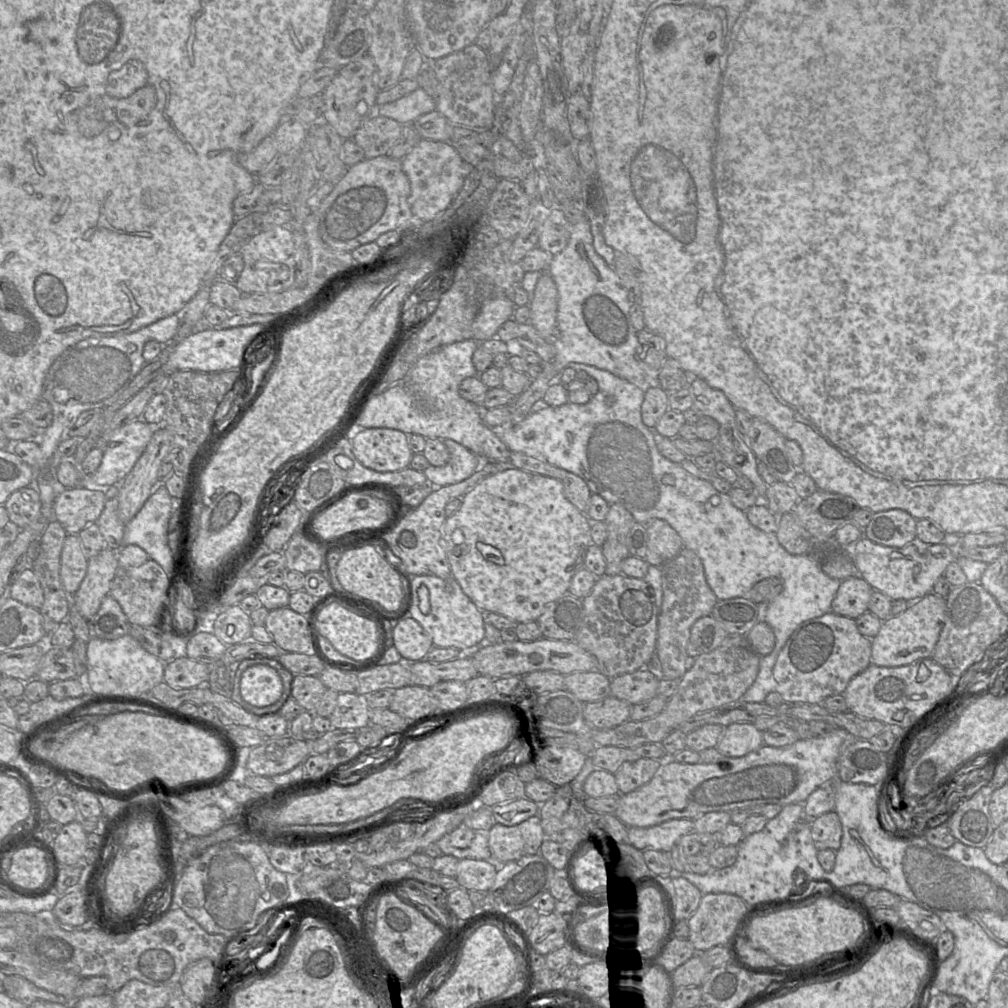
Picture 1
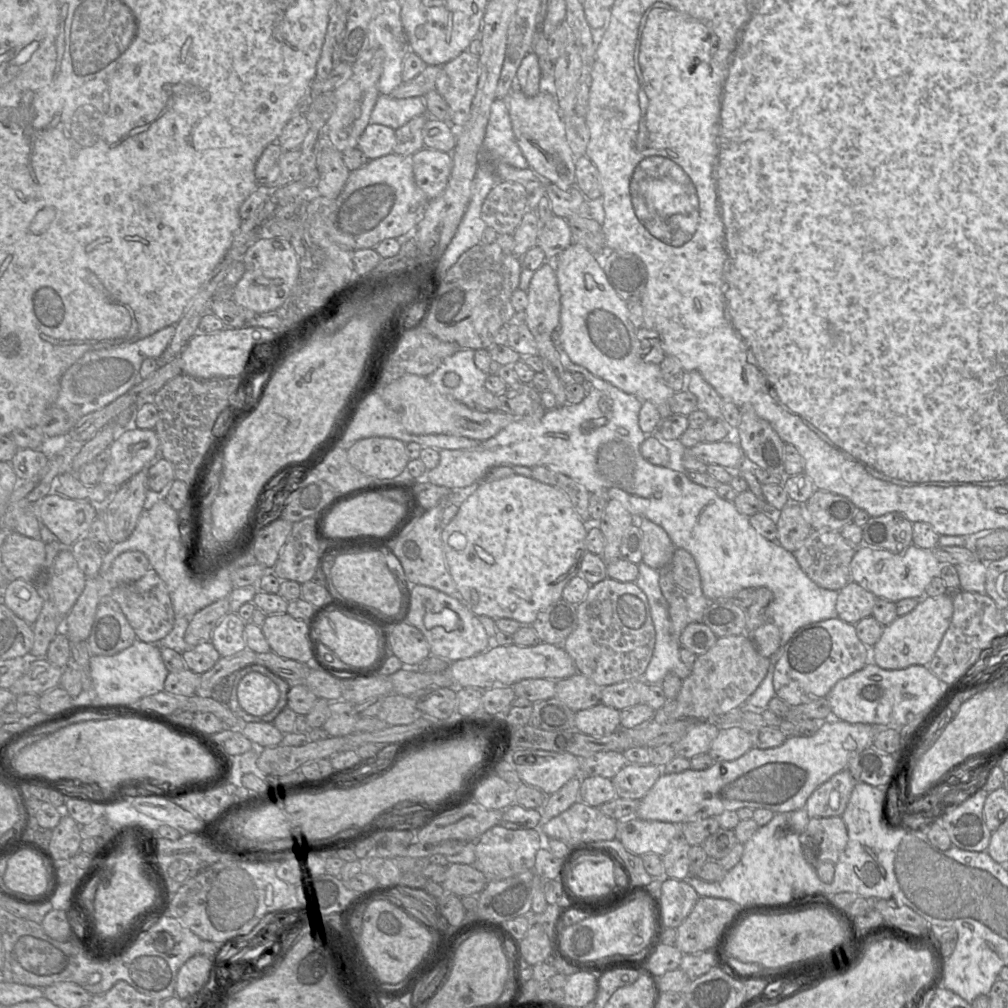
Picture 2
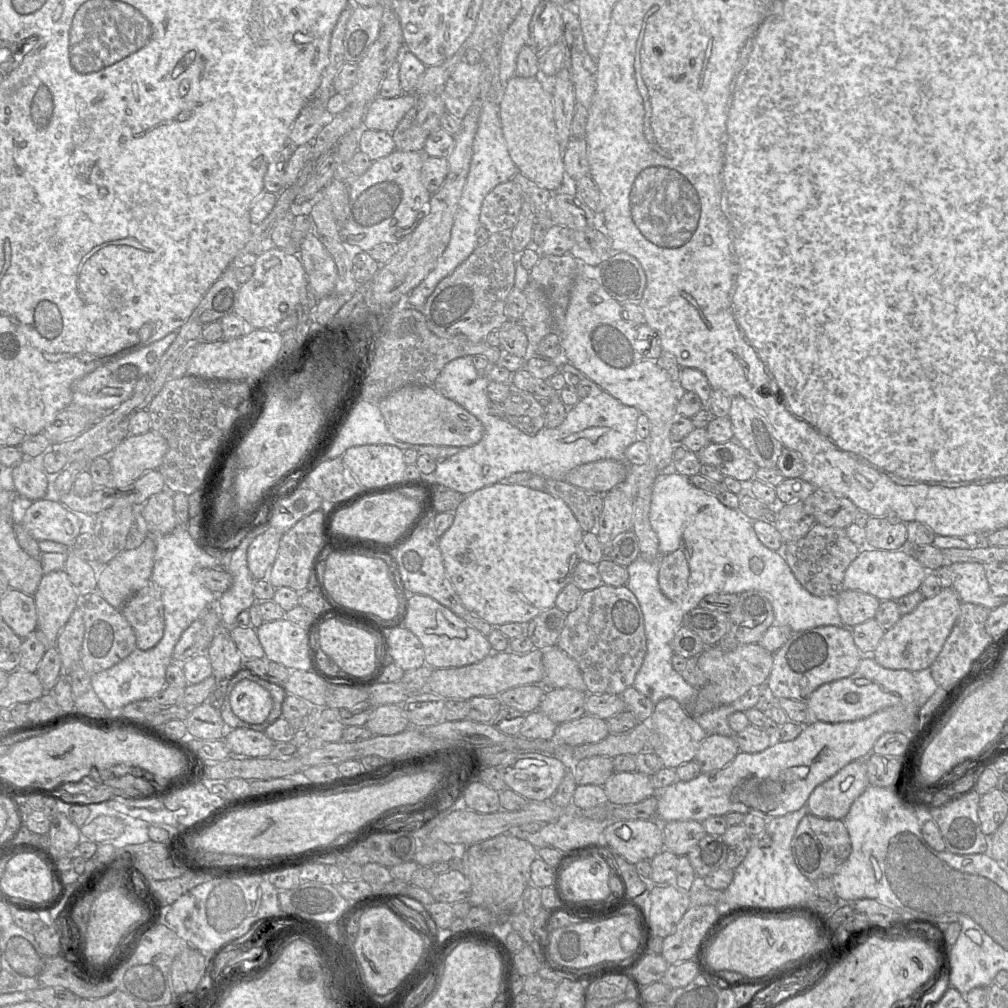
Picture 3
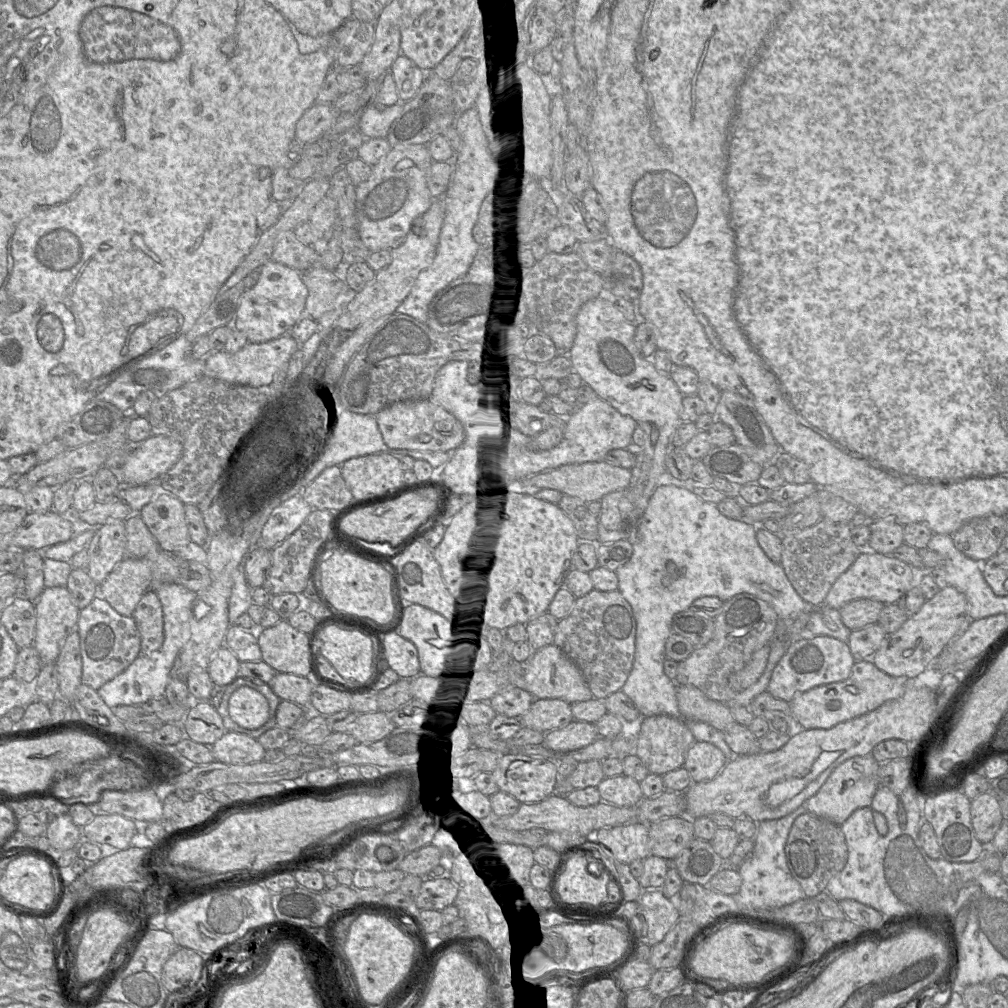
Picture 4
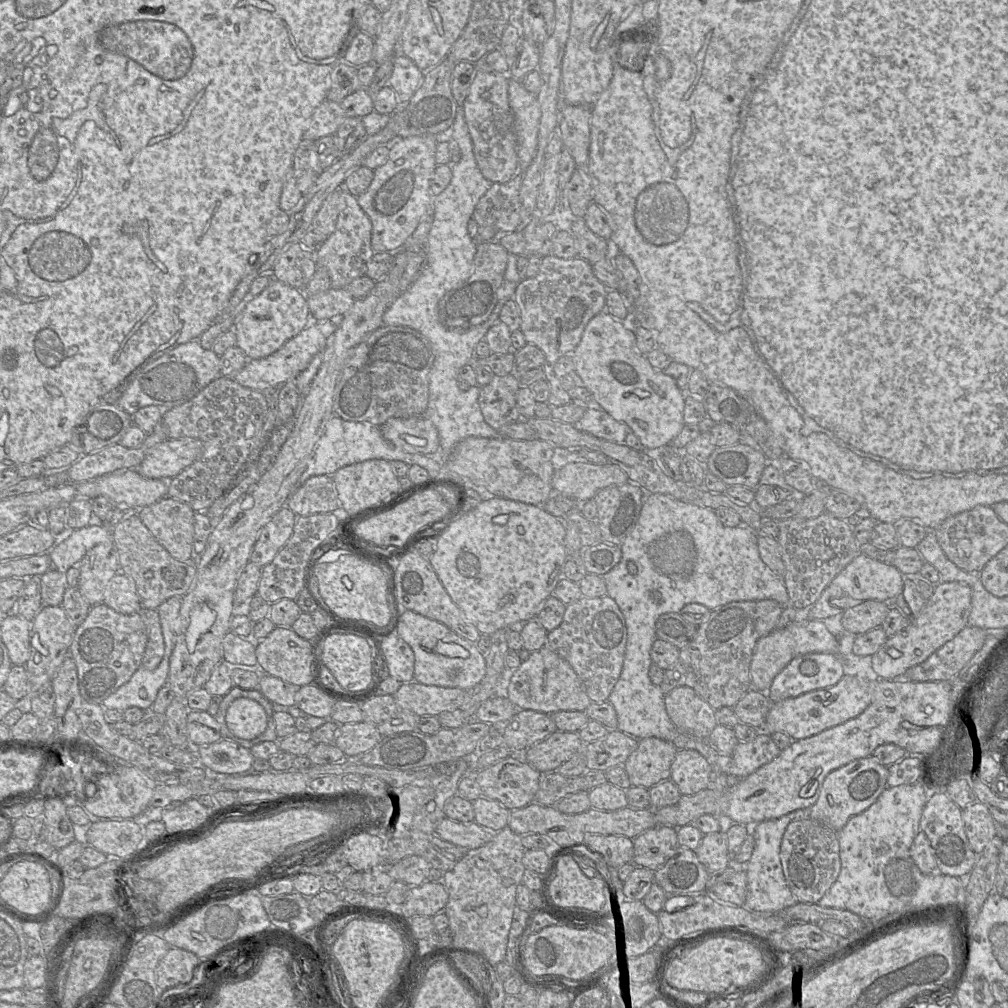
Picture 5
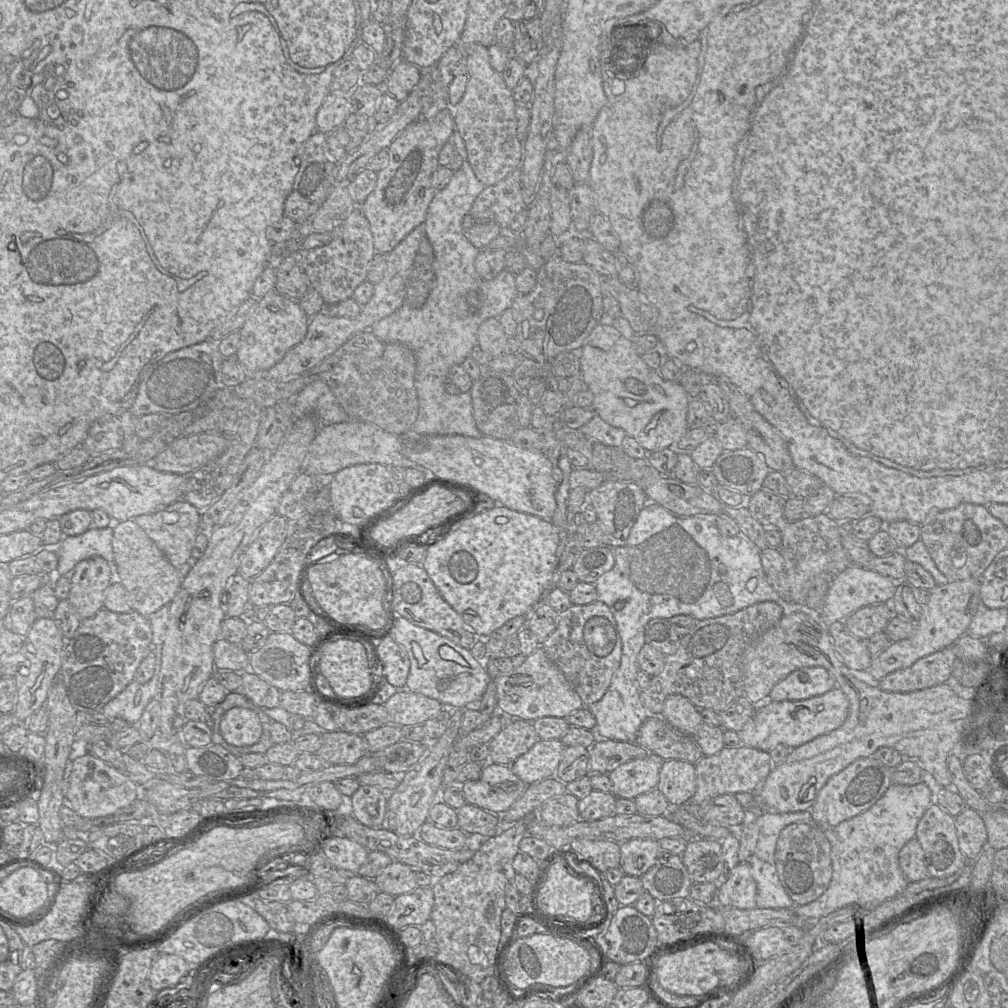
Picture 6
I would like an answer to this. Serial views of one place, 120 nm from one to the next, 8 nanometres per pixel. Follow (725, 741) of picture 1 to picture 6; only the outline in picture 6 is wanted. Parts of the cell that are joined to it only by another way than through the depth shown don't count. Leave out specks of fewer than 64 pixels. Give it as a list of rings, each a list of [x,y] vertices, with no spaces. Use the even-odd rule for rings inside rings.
[[[678,759],[664,761],[657,788],[666,797],[671,808],[687,803],[696,791],[695,764]]]

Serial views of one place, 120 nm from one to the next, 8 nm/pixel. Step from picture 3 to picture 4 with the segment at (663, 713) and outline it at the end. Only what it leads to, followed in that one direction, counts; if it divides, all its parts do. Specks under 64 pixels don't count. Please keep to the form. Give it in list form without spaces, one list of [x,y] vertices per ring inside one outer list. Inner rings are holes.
[[[668,715],[649,716],[641,718],[634,754],[644,763],[649,773],[663,776],[683,766],[686,754],[695,741],[688,722],[684,718]]]

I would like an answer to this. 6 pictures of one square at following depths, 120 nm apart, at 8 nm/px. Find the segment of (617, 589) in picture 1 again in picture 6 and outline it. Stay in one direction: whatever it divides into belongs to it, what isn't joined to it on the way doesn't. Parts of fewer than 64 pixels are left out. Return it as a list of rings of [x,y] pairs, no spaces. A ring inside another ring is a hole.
[[[601,601],[572,605],[560,613],[556,629],[540,647],[567,678],[584,706],[602,698],[622,656],[622,640],[616,620],[611,609]]]

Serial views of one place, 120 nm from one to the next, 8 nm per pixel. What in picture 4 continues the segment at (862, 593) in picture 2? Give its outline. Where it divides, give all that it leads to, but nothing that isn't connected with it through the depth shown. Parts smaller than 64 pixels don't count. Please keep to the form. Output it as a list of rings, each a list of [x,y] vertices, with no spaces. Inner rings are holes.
[[[857,599],[843,605],[840,609],[842,622],[850,631],[859,630],[878,623],[884,604],[872,599]]]

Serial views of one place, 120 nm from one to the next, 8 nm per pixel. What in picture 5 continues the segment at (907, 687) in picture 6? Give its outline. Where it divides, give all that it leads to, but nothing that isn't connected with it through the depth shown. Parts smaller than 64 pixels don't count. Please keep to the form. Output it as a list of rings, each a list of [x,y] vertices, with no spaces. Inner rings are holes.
[[[967,625],[925,662],[910,668],[904,675],[891,681],[951,683],[951,680],[981,650],[989,633],[985,629]]]

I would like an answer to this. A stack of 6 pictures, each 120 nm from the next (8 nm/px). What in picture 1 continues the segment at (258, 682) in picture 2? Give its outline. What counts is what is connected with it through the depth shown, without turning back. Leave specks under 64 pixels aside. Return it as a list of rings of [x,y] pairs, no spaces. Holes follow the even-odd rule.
[[[258,657],[252,661],[241,661],[234,678],[231,699],[244,710],[257,716],[277,713],[291,695],[292,682],[290,675],[277,667],[272,658]]]

